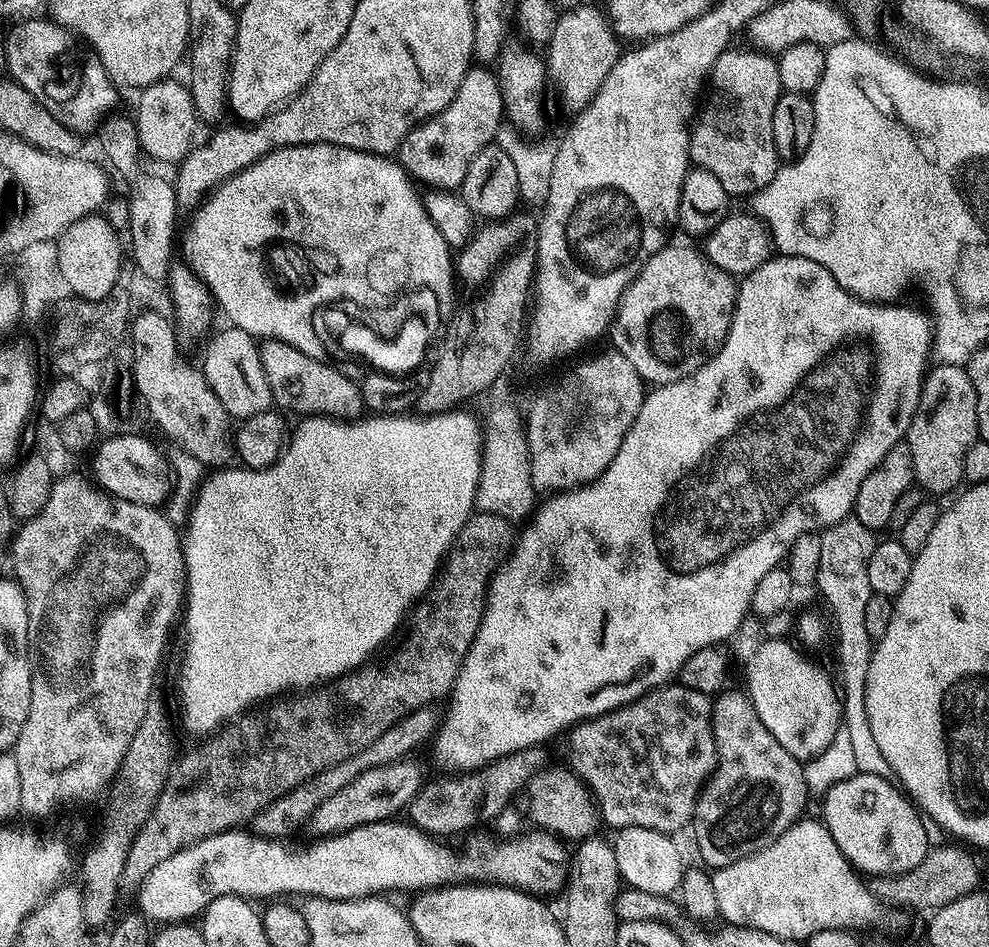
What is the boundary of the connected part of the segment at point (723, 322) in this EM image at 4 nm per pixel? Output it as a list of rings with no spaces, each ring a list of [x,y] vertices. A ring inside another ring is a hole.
[[[669,242],[658,250],[658,254],[650,257],[634,282],[630,282],[628,289],[621,294],[616,318],[610,325],[611,347],[630,358],[630,366],[634,366],[640,379],[649,385],[673,384],[691,376],[723,346],[728,337],[736,309],[737,287],[737,277],[714,266],[699,247]]]

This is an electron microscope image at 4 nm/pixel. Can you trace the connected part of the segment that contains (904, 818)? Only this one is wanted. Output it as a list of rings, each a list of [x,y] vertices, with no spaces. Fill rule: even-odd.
[[[857,774],[846,778],[846,782],[838,782],[822,797],[824,803],[824,816],[822,822],[830,830],[834,842],[838,842],[838,850],[848,859],[852,867],[869,877],[900,876],[906,870],[914,870],[918,862],[928,853],[930,841],[920,825],[921,813],[915,804],[893,781],[883,780],[870,774]]]

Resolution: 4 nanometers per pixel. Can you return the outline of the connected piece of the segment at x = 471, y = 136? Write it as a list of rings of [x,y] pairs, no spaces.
[[[484,66],[469,67],[456,97],[437,116],[428,117],[406,134],[398,149],[398,163],[413,181],[429,184],[429,189],[459,189],[470,162],[495,141],[504,119],[504,103],[495,71]]]

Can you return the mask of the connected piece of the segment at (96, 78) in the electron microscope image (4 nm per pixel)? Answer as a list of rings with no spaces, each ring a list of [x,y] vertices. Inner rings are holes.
[[[48,18],[28,20],[21,26],[20,33],[9,34],[4,52],[7,60],[7,75],[26,90],[30,90],[30,94],[34,94],[34,98],[42,102],[42,106],[46,106],[46,110],[50,110],[50,114],[54,114],[54,118],[58,118],[58,122],[62,122],[62,126],[66,126],[71,132],[95,133],[101,121],[115,109],[112,107],[116,104],[118,88],[109,78],[99,56],[76,33],[69,32],[61,24]]]

